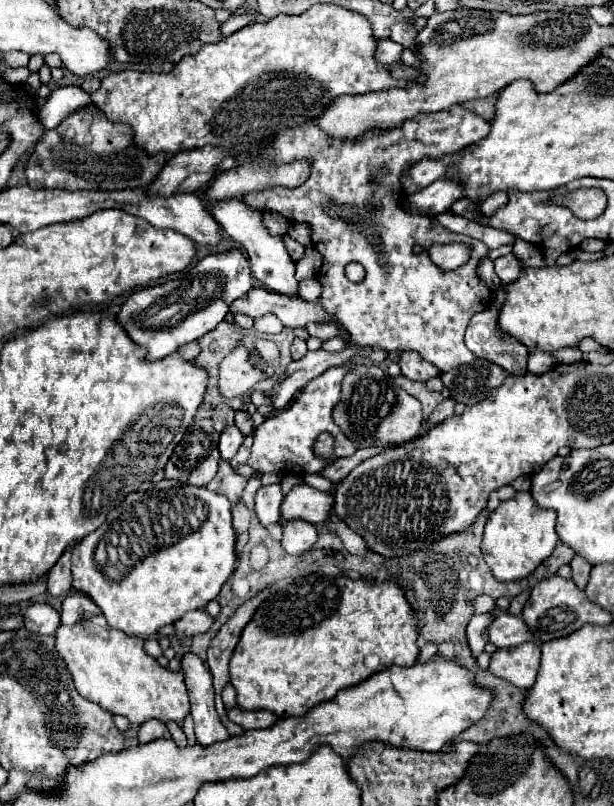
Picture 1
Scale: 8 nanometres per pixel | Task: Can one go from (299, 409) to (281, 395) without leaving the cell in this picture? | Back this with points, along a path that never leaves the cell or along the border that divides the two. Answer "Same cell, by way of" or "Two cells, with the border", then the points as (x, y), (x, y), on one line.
Two cells, with the border (275, 411), (282, 411), (293, 401), (293, 397), (308, 385), (308, 382), (323, 374), (329, 367), (341, 366), (341, 363), (353, 361)

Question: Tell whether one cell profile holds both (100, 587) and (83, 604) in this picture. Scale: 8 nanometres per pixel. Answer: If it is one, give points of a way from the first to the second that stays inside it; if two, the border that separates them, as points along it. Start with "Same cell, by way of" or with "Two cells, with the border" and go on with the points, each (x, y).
Two cells, with the border (72, 590), (81, 590), (88, 594), (99, 606), (101, 613), (104, 614), (112, 628), (117, 628), (128, 634), (128, 636), (143, 638)

